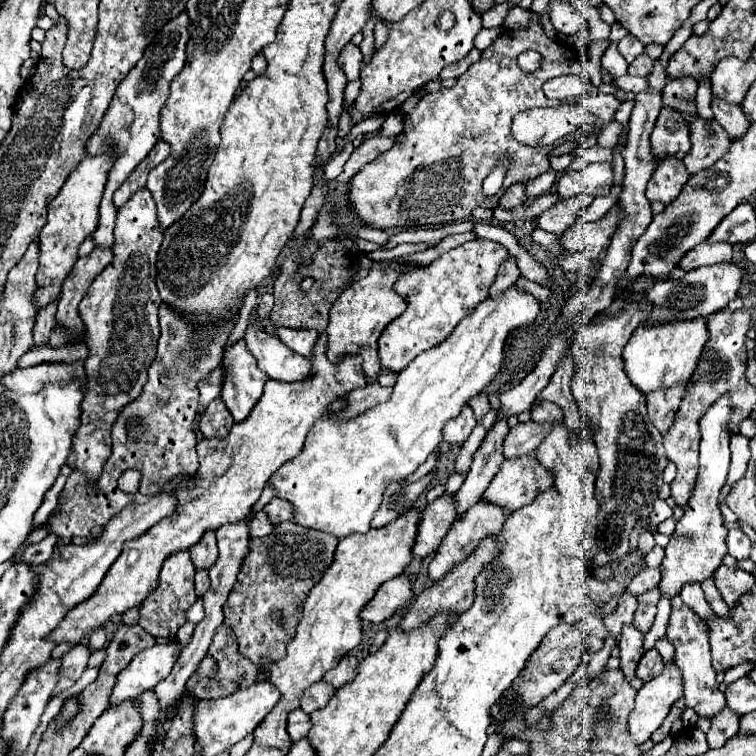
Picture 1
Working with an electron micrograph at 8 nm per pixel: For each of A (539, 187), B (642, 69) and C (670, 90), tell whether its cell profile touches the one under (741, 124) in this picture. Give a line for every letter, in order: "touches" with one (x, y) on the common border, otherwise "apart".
A: apart
B: apart
C: apart

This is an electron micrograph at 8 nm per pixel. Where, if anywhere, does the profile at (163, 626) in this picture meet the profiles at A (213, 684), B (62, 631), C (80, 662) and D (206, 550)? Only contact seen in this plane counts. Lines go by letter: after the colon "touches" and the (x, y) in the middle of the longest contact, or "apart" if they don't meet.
A: apart
B: touches (159, 572)
C: apart
D: touches (191, 560)

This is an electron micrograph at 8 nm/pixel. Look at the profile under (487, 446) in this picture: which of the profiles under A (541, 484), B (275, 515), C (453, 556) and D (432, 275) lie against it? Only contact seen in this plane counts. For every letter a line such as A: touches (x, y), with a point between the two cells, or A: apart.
A: touches (492, 477)
B: apart
C: touches (470, 507)
D: apart

